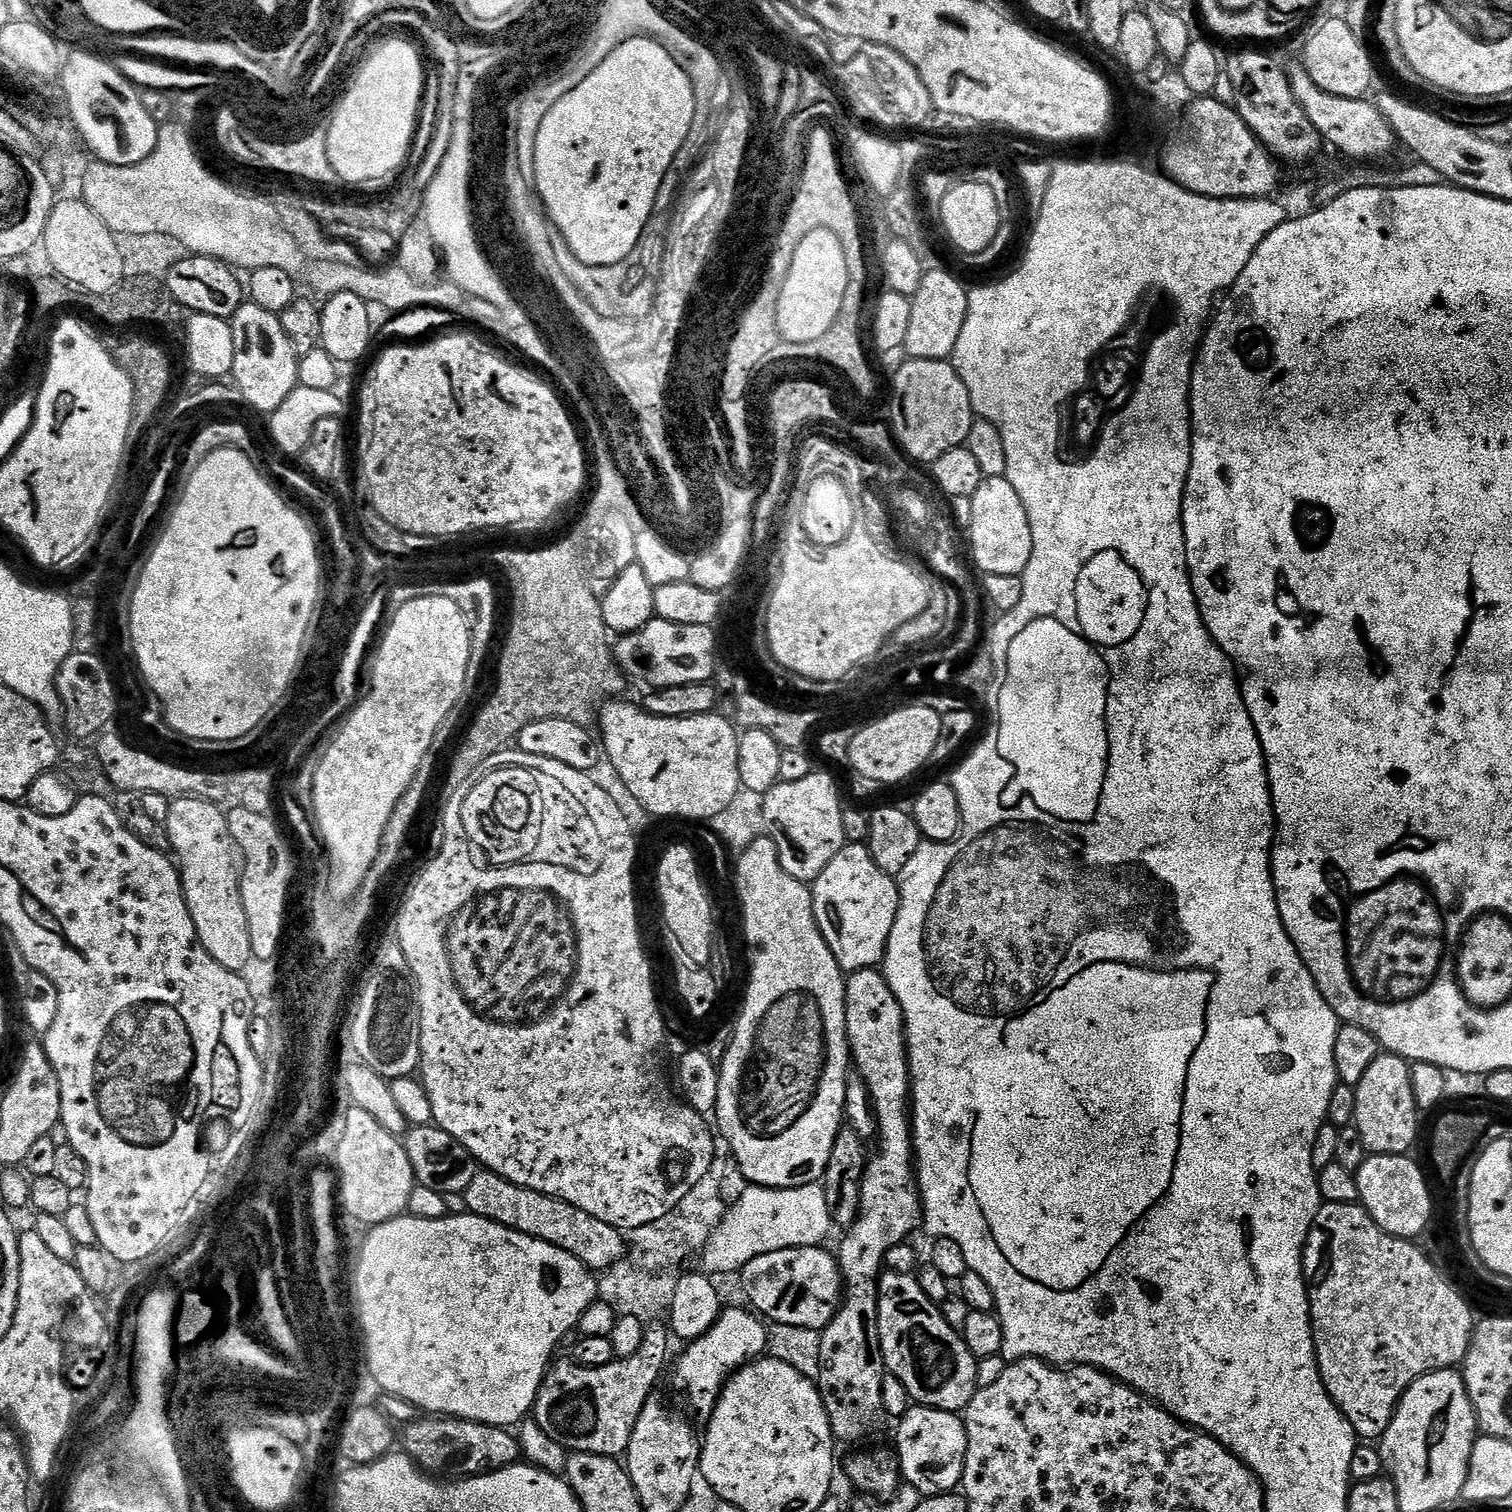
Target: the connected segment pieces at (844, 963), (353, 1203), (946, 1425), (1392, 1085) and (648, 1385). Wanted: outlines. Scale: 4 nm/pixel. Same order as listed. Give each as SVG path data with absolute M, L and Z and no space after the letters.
M846 846L825 866L822 874L811 881L810 887L816 925L822 938L830 946L830 954L834 954L836 967L845 974L876 968L883 961L884 951L888 949L890 930L898 914L900 889L897 881L875 865L867 847Z
M352 1106L345 1116L346 1130L334 1155L338 1177L338 1200L360 1224L379 1226L387 1220L405 1215L410 1202L410 1190L416 1188L414 1170L403 1143L392 1136L366 1110Z
M912 1406L899 1417L897 1424L900 1425L896 1428L894 1455L899 1461L903 1483L914 1486L924 1498L955 1493L964 1479L968 1449L963 1419L955 1412Z
M1381 1054L1370 1062L1362 1082L1354 1085L1356 1092L1356 1120L1354 1127L1365 1149L1377 1156L1403 1156L1411 1153L1412 1143L1420 1132L1421 1113L1416 1107L1412 1070L1402 1056Z
M652 1322L644 1329L645 1347L630 1358L617 1358L606 1366L584 1368L571 1359L557 1359L549 1367L537 1392L534 1419L554 1442L573 1452L620 1458L627 1453L634 1422L642 1414L642 1406L657 1391L656 1383L668 1360L670 1332L660 1322Z

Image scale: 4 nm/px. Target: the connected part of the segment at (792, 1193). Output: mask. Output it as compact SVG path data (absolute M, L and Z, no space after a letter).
M750 1186L743 1194L742 1198L738 1198L738 1202L734 1202L732 1207L729 1207L724 1214L724 1220L718 1222L718 1226L713 1232L708 1235L707 1240L704 1242L702 1249L702 1257L704 1256L704 1264L709 1273L717 1274L716 1272L733 1272L739 1273L750 1262L754 1262L754 1258L758 1258L762 1254L770 1254L774 1250L786 1250L787 1248L814 1248L821 1243L820 1239L824 1236L824 1224L826 1225L826 1212L823 1207L818 1203L818 1196L812 1193L808 1188L757 1188Z

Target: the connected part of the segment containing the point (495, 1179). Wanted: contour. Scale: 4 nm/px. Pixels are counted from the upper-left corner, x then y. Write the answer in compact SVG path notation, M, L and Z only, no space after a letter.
M487 1170L477 1171L474 1182L462 1193L462 1201L469 1213L498 1222L514 1231L542 1239L551 1246L560 1247L578 1258L591 1270L612 1268L626 1256L626 1240L621 1229L610 1226L582 1210L570 1206L570 1202L542 1194L538 1190L523 1188L503 1180L498 1174Z

